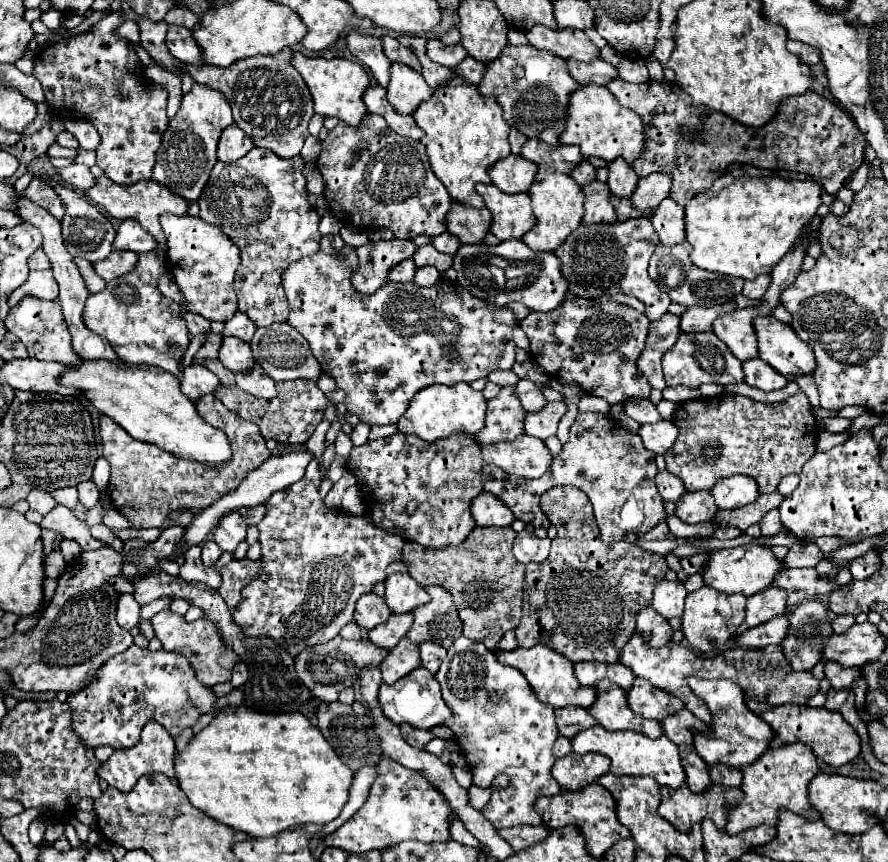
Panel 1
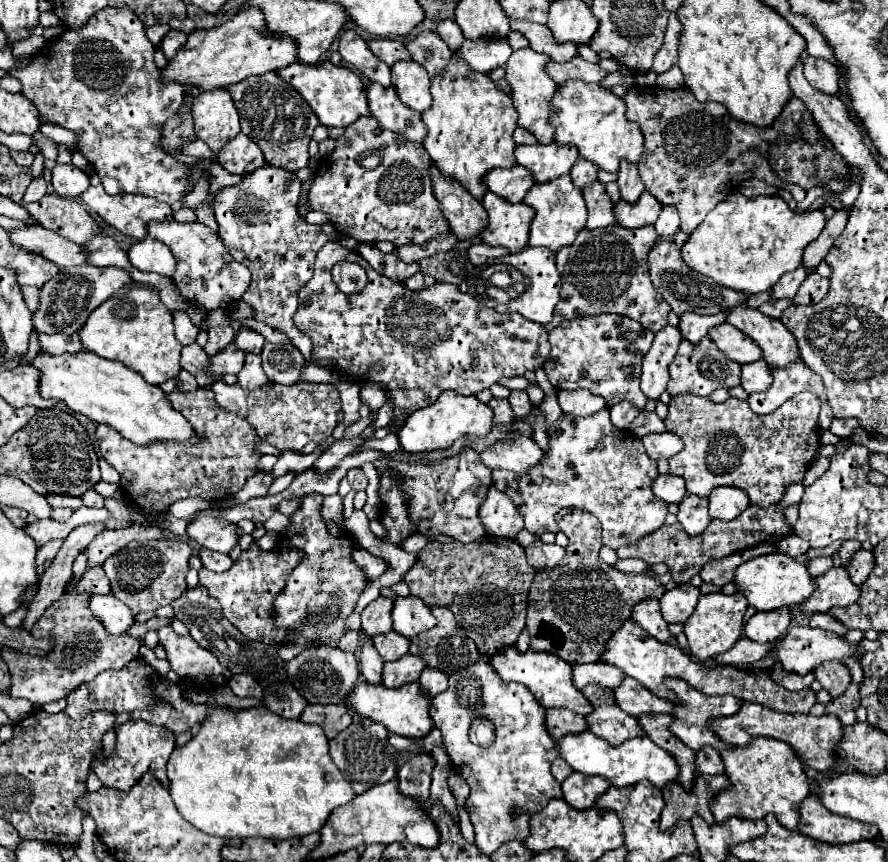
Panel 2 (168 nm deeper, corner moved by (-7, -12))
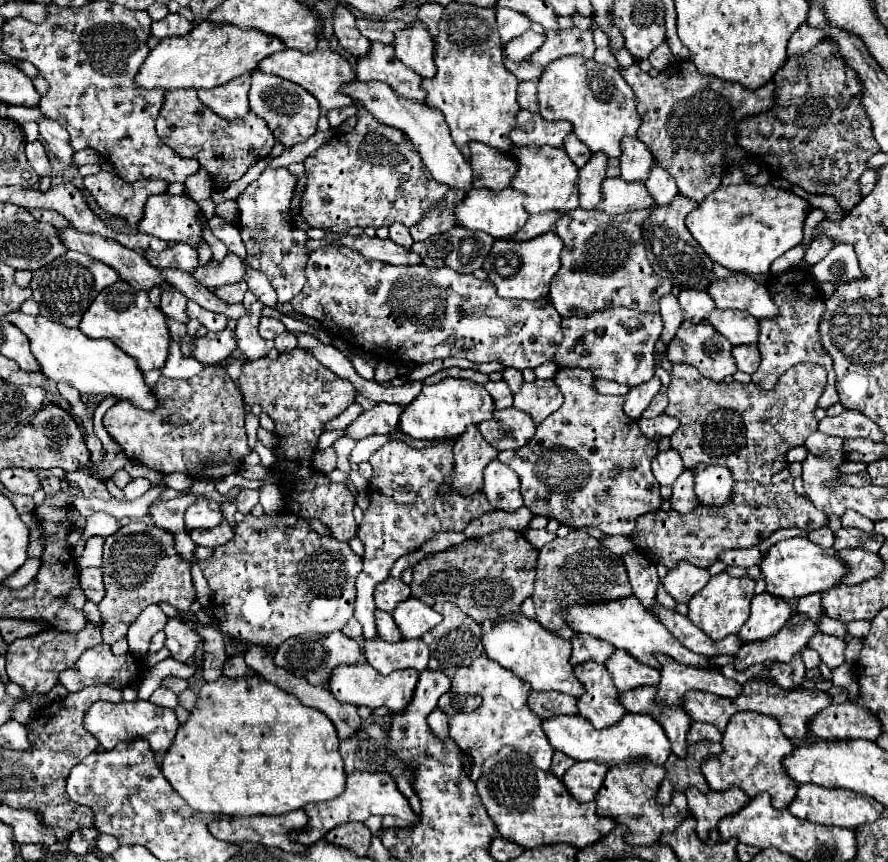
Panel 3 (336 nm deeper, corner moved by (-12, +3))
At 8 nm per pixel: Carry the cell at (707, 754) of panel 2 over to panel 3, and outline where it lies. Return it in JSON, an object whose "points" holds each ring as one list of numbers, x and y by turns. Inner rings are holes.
{"points":[[693,721,689,729,689,743,697,743,697,741,721,741,721,731,717,731,717,727,709,723]]}

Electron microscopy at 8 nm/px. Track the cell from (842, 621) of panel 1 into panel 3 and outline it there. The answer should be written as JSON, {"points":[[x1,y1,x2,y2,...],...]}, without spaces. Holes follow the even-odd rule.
{"points":[[817,593,817,595,809,595,809,597,801,597,799,599,799,603,797,603,797,613,803,613,803,615,807,615,811,621,821,621,821,615,823,615,823,611,821,611,821,595]]}

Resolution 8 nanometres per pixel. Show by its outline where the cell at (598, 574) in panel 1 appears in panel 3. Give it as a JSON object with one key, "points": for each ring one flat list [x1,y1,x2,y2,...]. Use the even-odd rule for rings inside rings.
{"points":[[573,529,565,539,553,539,549,545,539,549,537,557,537,577,535,577,535,593,531,599,535,601,537,621,551,633,561,635,563,639,571,639,575,631,565,623,561,615,563,605,573,603,603,603,613,599,623,599,633,595,623,559,605,549,595,537,585,531]]}

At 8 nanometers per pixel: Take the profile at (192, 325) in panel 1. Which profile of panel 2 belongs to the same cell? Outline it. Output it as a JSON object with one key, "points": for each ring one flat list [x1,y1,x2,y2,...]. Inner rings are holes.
{"points":[[174,312,174,330,176,330,176,338,182,344,196,342,196,338,200,334,198,326,194,326,194,322,190,320,190,316,186,312]]}

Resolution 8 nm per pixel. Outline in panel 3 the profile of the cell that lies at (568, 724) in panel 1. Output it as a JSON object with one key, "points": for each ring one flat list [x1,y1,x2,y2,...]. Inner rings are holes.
{"points":[[531,691,527,701,529,701,529,709,541,719,577,713,577,699,557,691]]}

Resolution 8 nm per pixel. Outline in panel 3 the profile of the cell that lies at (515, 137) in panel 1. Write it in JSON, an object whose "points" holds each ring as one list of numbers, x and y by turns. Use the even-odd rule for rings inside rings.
{"points":[[521,81,519,83,519,105,521,109,529,109,533,113,539,113,539,105,537,105,537,83,539,81]]}

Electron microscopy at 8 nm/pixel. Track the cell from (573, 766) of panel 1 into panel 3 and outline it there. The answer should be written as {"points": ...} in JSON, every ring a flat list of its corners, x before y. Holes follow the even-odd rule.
{"points":[[595,761,589,763,575,763,565,775,563,775,563,785,571,793,573,799,577,801,593,801,603,779,605,779,607,767]]}

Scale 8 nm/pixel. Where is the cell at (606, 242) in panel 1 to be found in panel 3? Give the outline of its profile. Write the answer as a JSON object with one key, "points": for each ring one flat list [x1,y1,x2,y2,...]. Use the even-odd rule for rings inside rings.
{"points":[[577,207,557,221,555,231,565,247,561,253,561,273,553,277,549,299,561,317,589,317,595,311,617,307,659,313,659,299,671,293,673,285,657,275,647,261,641,225,649,213,649,209,643,209,611,215]]}

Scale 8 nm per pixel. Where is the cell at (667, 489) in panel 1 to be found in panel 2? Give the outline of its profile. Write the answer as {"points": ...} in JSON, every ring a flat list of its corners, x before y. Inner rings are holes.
{"points":[[660,474,654,484,652,484,652,492,662,498,668,504,680,504,680,500,686,496,686,486,684,480,672,474]]}

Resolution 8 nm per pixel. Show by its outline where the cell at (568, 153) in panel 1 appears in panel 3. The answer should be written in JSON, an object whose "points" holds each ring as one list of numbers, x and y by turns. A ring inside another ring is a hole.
{"points":[[519,109,517,125,513,133,509,133,513,145,517,147,563,147,563,139,571,133,569,121,549,123,537,113,529,113,527,109]]}

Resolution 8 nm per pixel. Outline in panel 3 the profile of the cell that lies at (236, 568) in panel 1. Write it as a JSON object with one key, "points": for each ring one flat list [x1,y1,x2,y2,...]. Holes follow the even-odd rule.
{"points":[[293,513,281,515,245,515,235,527,233,541,219,545,213,557,199,561,209,587,213,589,213,613,223,637,231,637,233,645,279,647,285,639,303,633,333,633,341,631,353,617,355,577,361,573,361,557,331,535,319,535,309,527,309,521]]}

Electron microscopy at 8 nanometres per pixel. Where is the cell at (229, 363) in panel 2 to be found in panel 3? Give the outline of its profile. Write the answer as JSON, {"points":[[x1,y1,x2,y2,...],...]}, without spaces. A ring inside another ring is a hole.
{"points":[[223,329,217,333,207,333,203,337,193,339,191,357,195,357,203,365,215,365,229,357,237,349,237,341,231,329]]}

